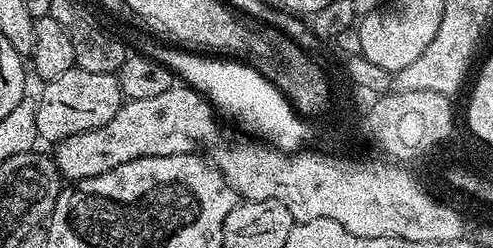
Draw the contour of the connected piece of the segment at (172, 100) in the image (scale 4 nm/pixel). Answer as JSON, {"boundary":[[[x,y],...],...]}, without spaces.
{"boundary":[[[173,83],[163,95],[125,100],[110,123],[59,142],[54,152],[56,169],[65,182],[75,183],[94,175],[106,175],[106,171],[114,171],[122,163],[134,163],[134,159],[196,153],[199,145],[208,145],[215,139],[215,116],[208,98],[183,83]]]}

